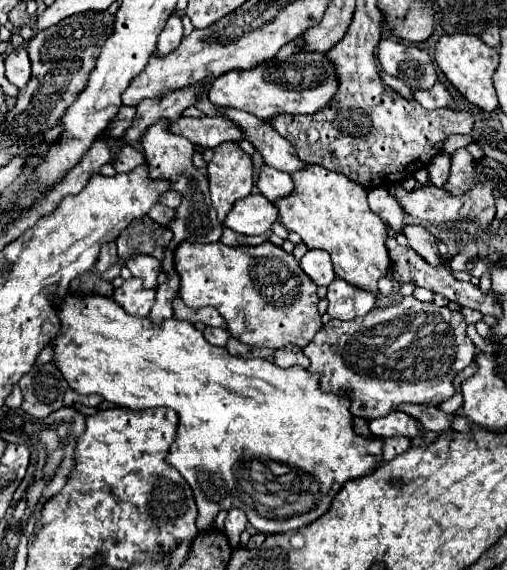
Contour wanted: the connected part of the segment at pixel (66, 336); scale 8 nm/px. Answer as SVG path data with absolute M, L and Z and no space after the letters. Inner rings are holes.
M67 293L65 299L59 297L59 301L55 301L57 305L57 315L61 319L61 329L59 333L49 341L51 349L53 349L53 359L51 363L61 371L61 375L67 379L69 387L79 393L79 395L101 395L105 401L119 405L119 407L171 407L173 411L177 411L179 417L179 429L177 429L177 439L173 441L165 461L169 465L173 465L183 477L185 481L191 485L193 495L195 495L195 503L199 509L199 517L197 517L197 527L201 529L209 529L213 527L213 519L217 517L219 509L243 509L247 513L249 523L267 535L273 533L287 533L287 531L295 531L301 529L309 523L313 523L315 519L319 519L323 513L327 513L331 499L337 495L337 491L341 491L341 487L351 481L357 479L361 475L371 473L377 465L383 463L383 455L381 455L381 445L377 449L377 439L365 439L365 437L357 437L353 433L353 415L349 413L349 399L335 395L335 393L321 393L319 385L317 385L317 375L305 371L303 367L277 367L267 359L243 359L243 357L233 357L227 353L227 349L223 347L215 347L211 345L203 333L191 323L191 321L177 321L177 319L165 319L161 325L153 325L149 317L137 317L137 315L127 315L125 309L115 303L111 297L99 295L99 293L85 293L85 295L77 295L77 293ZM273 465L285 465L291 471L285 475L275 475L273 473Z

